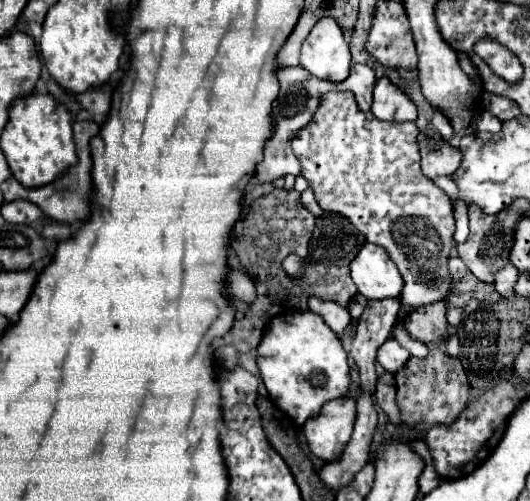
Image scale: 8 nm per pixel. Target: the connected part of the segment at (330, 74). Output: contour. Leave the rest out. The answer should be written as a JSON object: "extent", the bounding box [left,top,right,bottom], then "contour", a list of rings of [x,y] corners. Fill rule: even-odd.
{"extent":[300,18,350,82],"contour":[[[320,18],[302,44],[300,66],[320,80],[342,82],[348,78],[350,60],[340,26],[332,18]]]}

